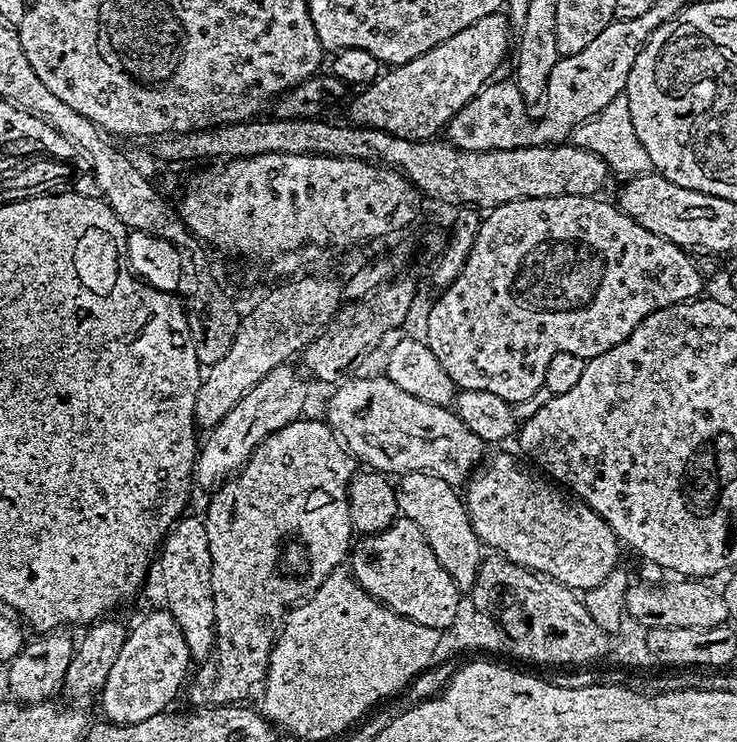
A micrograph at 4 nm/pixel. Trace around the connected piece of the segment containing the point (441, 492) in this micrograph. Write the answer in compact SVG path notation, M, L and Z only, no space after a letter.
M414 472L399 481L397 506L403 519L413 520L434 554L442 562L447 572L456 580L456 587L461 590L472 590L476 586L476 572L480 569L482 559L482 541L476 536L472 525L469 505L460 501L457 489L434 474Z

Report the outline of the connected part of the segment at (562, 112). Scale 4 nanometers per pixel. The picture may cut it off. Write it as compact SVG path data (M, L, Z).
M647 19L620 20L615 25L616 44L612 44L613 33L606 31L586 50L560 59L554 70L550 70L546 89L548 109L537 120L528 113L530 104L521 94L519 83L511 79L501 84L489 83L473 100L466 102L458 114L454 114L446 129L447 143L470 152L563 145L568 140L567 136L583 120L595 121L621 99L623 92L620 91L627 86L632 76L632 67L636 64L636 55L640 52L640 40L648 36L648 23Z

